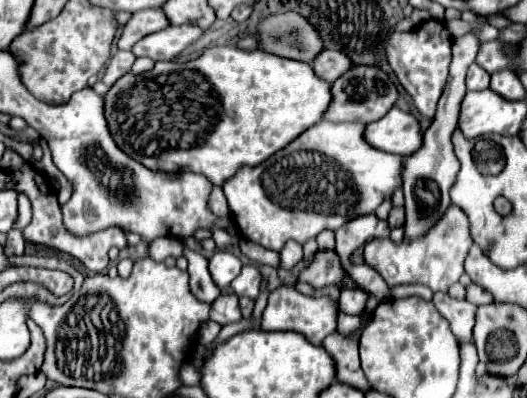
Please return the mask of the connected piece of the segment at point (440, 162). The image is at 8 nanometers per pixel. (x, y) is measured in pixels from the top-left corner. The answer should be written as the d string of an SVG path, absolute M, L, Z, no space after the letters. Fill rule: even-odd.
M465 34L461 38L455 38L453 42L453 62L451 62L451 74L447 80L447 86L443 90L443 96L437 104L437 114L433 118L433 124L423 134L423 144L417 154L411 154L405 158L405 170L403 170L403 192L405 192L405 236L407 238L421 238L427 234L427 230L441 218L445 208L451 204L449 200L449 188L453 186L457 172L459 172L459 160L453 152L451 136L457 126L457 114L461 98L465 96L465 72L469 64L473 64L479 50L479 40L473 34Z

